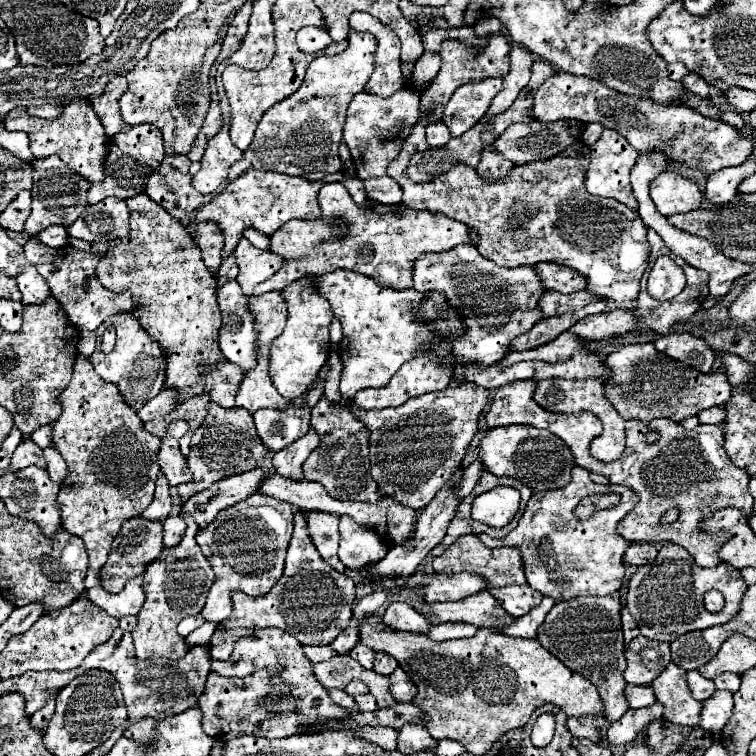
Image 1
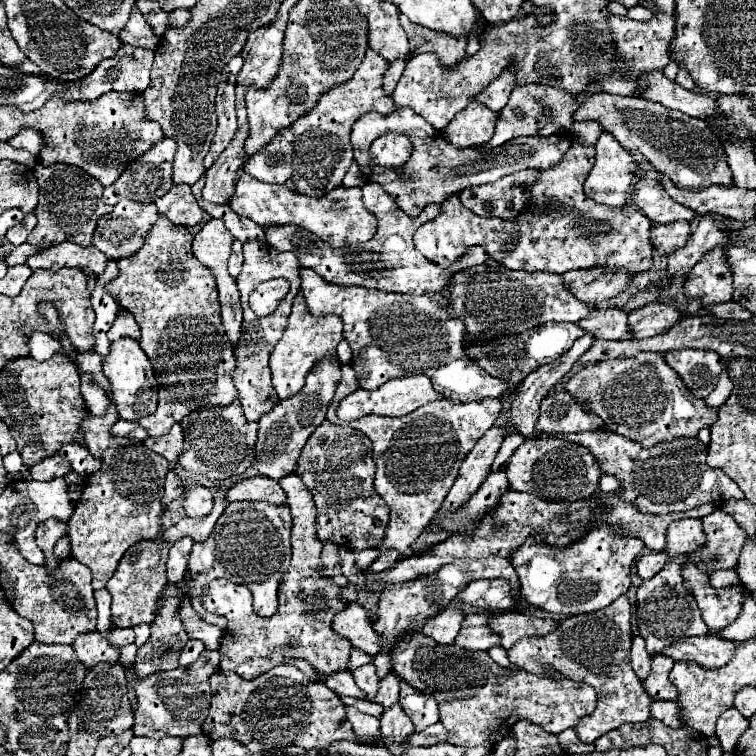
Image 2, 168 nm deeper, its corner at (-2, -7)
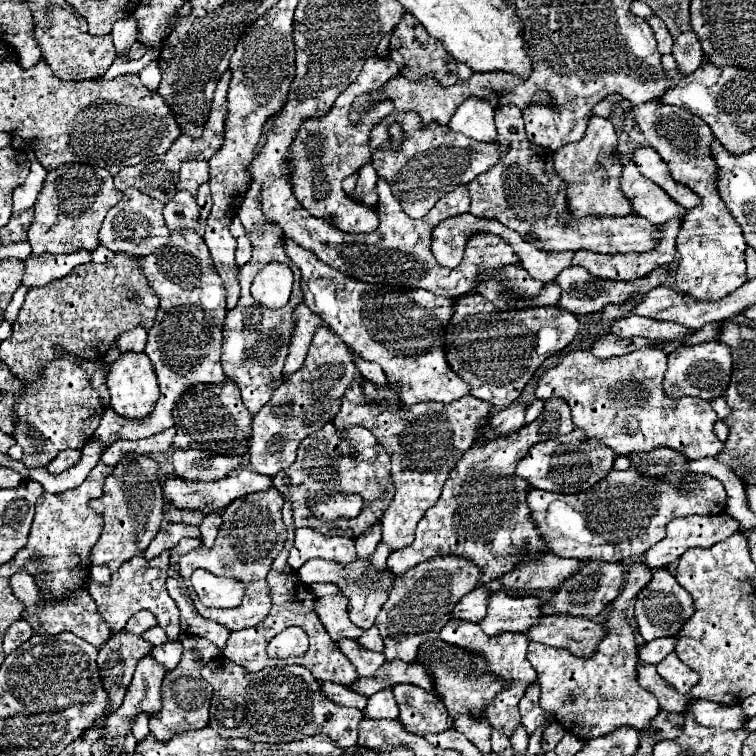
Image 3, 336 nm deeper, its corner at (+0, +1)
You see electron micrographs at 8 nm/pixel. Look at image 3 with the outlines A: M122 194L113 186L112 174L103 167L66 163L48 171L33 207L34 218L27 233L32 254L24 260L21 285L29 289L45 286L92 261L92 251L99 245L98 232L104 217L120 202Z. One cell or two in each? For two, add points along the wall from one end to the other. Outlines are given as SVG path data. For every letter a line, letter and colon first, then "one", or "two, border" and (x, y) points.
A: two, border (91, 251), (79, 248), (67, 253), (50, 254), (45, 251), (42, 254), (32, 254)

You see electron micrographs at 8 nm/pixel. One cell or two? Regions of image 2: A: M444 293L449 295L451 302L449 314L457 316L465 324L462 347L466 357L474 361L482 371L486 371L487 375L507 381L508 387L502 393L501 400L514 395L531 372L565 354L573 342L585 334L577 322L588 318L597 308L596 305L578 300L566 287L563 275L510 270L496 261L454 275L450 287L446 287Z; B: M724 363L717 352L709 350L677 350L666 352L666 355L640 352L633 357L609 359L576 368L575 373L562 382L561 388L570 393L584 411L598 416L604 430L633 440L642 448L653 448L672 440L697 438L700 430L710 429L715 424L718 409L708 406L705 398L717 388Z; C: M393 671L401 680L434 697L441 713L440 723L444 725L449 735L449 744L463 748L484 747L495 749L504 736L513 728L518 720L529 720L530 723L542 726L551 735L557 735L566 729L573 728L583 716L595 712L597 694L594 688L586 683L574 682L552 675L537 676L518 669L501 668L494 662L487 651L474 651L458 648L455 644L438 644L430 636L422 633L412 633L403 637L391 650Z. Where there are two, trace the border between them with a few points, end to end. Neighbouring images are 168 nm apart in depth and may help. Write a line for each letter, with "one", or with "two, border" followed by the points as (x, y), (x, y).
A: two, border (576, 323), (549, 321), (520, 333), (497, 334), (480, 339), (464, 337)
B: two, border (664, 355), (665, 363), (678, 376), (684, 386), (696, 396), (704, 399)
C: one

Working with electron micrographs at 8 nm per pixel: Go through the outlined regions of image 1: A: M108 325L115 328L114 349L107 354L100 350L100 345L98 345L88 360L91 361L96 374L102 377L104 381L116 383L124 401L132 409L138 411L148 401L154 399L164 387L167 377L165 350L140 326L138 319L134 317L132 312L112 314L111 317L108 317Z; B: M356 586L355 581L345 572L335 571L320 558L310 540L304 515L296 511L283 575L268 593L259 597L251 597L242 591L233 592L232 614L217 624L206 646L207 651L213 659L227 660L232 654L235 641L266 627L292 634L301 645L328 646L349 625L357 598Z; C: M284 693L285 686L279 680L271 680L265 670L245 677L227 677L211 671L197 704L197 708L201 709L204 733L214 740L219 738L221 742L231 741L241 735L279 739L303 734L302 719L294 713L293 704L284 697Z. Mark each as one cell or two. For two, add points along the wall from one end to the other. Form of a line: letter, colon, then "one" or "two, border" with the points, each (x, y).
A: one
B: one
C: one

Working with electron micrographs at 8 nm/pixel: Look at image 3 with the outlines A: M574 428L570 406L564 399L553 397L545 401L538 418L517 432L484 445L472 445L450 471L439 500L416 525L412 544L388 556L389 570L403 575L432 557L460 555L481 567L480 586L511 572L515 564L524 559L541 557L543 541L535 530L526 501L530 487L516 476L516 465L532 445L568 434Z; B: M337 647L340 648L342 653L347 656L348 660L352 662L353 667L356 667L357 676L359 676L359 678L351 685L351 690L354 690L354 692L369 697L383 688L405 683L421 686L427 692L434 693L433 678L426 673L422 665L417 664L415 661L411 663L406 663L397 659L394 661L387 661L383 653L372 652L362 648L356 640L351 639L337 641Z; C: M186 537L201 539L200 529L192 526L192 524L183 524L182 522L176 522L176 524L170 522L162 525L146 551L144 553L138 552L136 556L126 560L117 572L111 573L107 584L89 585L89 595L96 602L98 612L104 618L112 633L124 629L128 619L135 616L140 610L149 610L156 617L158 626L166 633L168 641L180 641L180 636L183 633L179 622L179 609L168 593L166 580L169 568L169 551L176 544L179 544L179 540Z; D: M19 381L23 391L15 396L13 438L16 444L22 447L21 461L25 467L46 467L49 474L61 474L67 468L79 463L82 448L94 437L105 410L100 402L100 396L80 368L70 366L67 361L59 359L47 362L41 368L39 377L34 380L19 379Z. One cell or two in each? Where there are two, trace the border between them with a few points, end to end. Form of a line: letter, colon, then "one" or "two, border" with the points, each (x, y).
A: one
B: two, border (386, 660), (372, 675), (359, 677)
C: two, border (168, 551), (162, 550), (150, 558), (147, 558), (143, 553)
D: two, border (80, 451), (75, 448), (61, 450), (46, 467)

